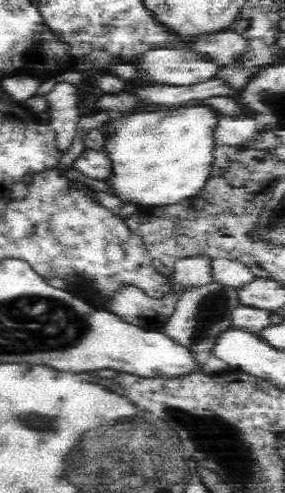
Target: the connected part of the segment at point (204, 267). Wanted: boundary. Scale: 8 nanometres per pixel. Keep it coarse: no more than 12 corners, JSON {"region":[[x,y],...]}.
{"region":[[180,259],[170,276],[173,288],[212,282],[212,259]]}

